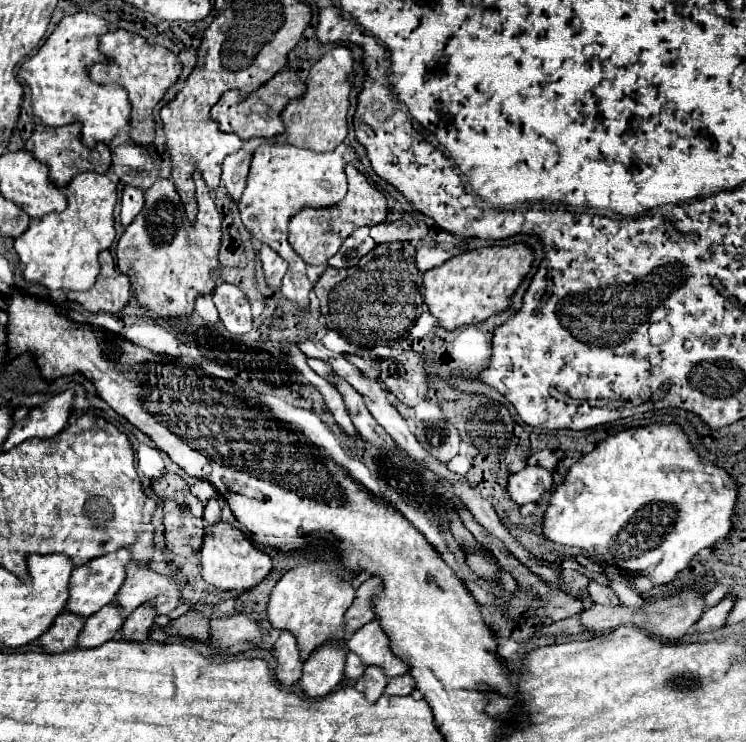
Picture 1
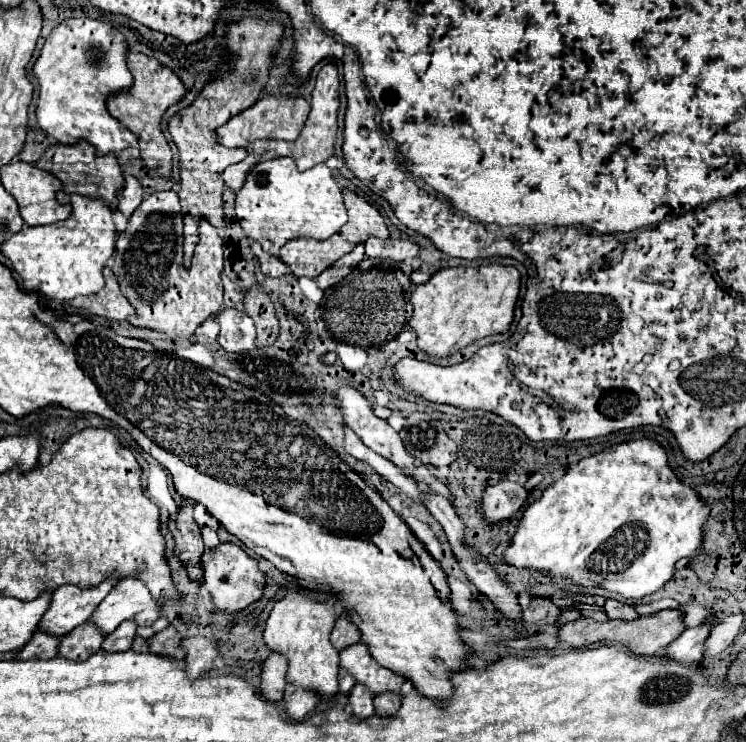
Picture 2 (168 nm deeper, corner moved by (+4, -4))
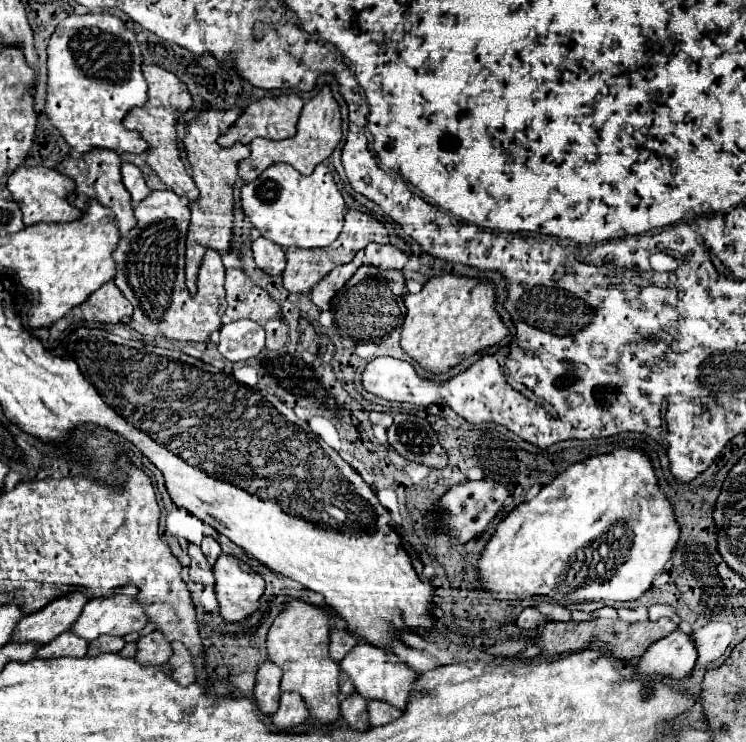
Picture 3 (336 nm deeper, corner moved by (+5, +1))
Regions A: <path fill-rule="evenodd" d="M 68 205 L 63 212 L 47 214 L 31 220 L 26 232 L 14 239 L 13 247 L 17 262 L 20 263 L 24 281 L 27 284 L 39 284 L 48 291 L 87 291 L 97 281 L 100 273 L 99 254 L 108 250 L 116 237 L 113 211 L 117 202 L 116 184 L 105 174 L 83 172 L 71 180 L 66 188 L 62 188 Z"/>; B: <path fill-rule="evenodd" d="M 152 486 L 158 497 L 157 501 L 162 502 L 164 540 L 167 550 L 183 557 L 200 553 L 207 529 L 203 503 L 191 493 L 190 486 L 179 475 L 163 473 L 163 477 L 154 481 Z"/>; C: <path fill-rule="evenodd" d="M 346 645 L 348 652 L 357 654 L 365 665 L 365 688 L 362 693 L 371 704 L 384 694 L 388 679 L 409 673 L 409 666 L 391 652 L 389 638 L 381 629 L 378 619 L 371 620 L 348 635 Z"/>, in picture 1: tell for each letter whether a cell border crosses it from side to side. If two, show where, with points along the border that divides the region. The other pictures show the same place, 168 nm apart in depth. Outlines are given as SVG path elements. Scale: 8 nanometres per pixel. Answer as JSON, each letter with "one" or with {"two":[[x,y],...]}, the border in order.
{"A":"one","B":"one","C":{"two":[[365,667],[369,665],[376,666],[387,679]]}}

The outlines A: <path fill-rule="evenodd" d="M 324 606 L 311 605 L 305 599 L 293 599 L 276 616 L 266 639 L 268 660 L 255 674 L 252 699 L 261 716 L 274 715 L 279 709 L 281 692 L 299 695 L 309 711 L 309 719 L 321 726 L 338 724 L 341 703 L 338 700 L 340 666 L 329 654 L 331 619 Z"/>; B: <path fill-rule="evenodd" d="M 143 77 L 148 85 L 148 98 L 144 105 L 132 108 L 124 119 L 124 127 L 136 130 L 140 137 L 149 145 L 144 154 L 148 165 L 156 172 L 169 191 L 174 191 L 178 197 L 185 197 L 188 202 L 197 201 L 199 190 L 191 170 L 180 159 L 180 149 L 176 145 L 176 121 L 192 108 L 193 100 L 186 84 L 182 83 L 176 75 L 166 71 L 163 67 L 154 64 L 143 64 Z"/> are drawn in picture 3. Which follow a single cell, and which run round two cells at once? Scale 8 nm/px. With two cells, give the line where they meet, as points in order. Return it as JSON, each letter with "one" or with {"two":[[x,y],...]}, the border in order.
{"A":{"two":[[268,660],[271,660],[281,670],[279,682],[279,689],[281,691]]},"B":"one"}

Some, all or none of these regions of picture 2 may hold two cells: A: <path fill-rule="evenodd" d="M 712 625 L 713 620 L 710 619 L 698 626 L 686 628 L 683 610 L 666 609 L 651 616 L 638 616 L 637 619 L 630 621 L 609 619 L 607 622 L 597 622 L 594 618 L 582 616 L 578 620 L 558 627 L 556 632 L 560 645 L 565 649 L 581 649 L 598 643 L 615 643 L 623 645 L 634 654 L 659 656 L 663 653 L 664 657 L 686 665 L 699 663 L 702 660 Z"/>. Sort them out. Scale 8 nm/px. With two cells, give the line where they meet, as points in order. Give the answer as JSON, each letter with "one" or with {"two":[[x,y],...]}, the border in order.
{"A":{"two":[[686,628],[673,640],[661,652]]}}

